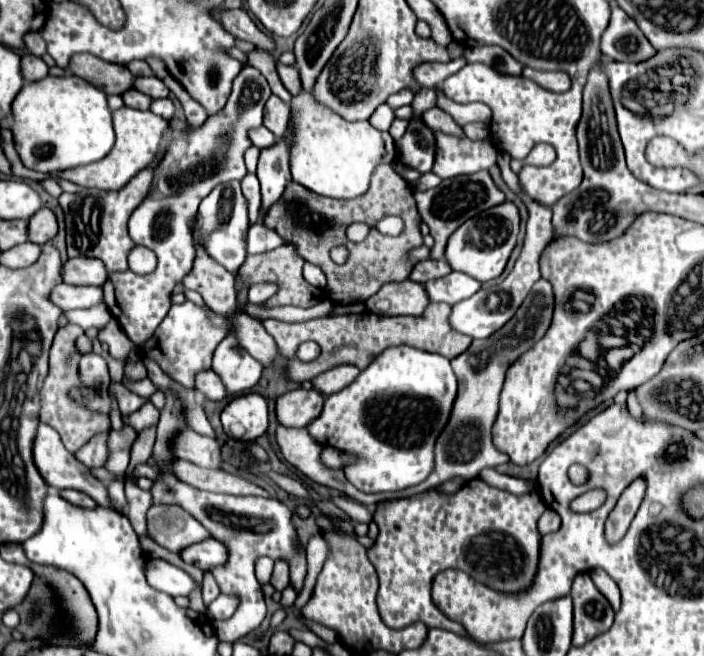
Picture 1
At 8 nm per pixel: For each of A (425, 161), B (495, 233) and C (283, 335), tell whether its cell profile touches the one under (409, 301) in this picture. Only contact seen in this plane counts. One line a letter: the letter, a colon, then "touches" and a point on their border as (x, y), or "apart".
A: apart
B: apart
C: touches (398, 315)

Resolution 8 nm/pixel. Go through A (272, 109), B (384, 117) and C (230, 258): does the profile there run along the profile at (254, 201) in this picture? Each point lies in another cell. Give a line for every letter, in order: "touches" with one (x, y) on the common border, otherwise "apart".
A: apart
B: apart
C: touches (246, 201)

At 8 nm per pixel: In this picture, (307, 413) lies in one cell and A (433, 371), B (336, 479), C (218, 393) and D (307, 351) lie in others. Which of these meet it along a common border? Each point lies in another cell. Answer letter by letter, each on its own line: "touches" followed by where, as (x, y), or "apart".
A: touches (317, 415)
B: touches (292, 426)
C: apart
D: apart

